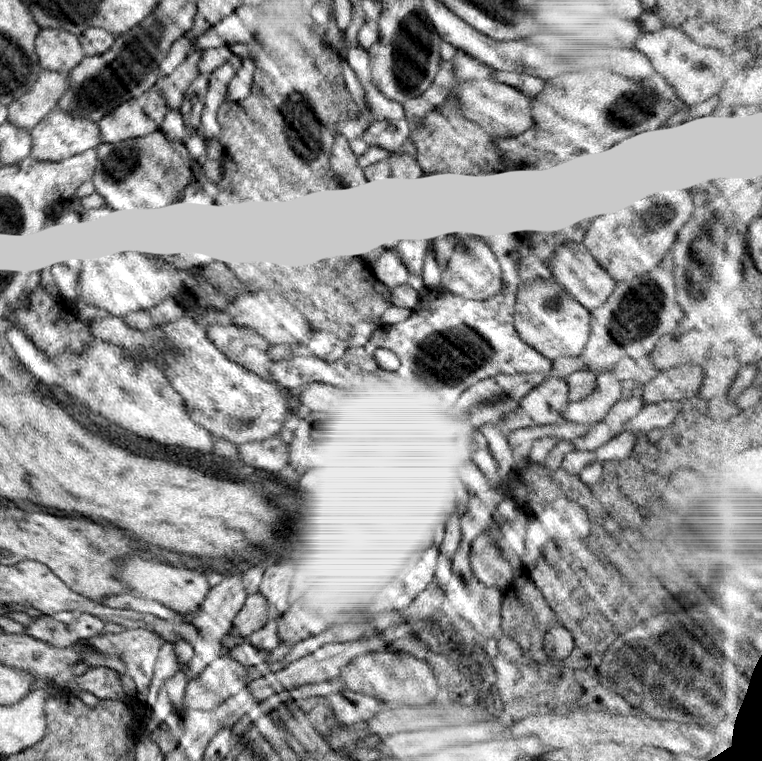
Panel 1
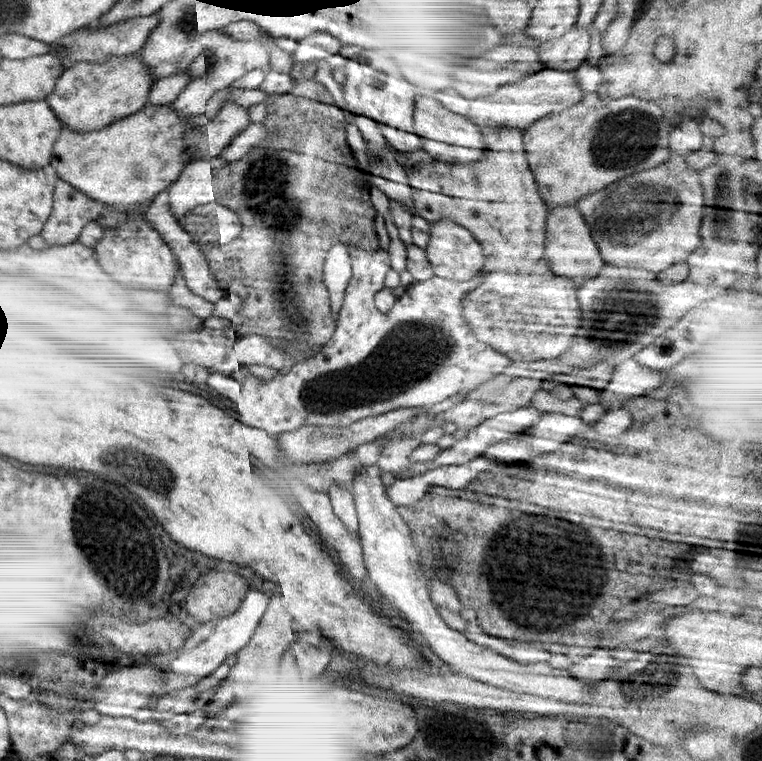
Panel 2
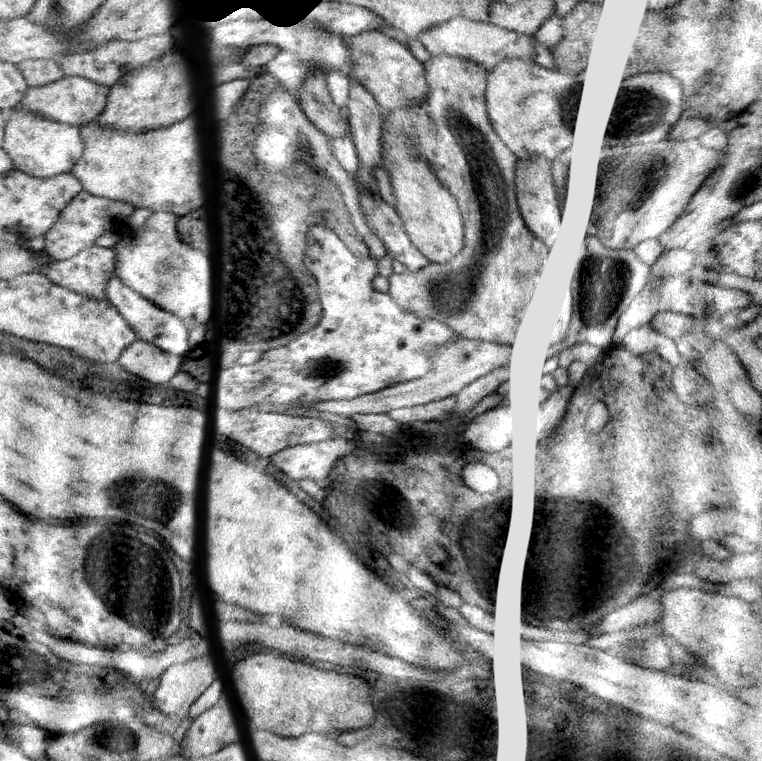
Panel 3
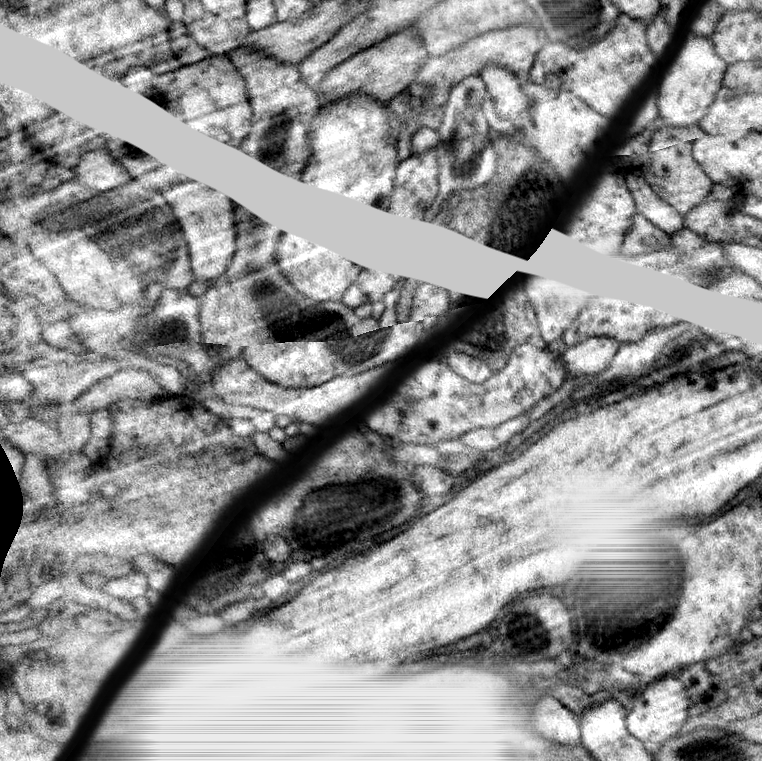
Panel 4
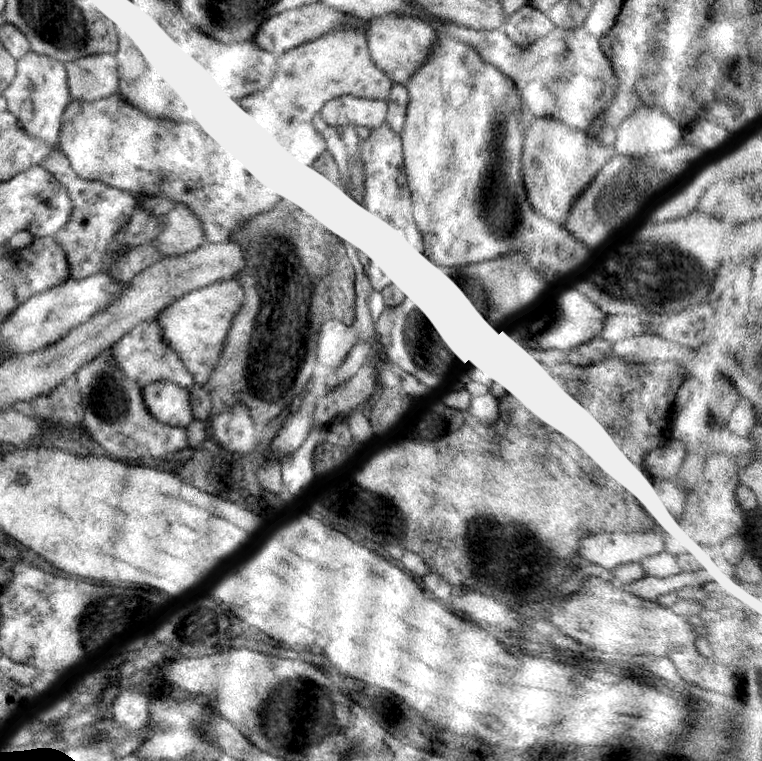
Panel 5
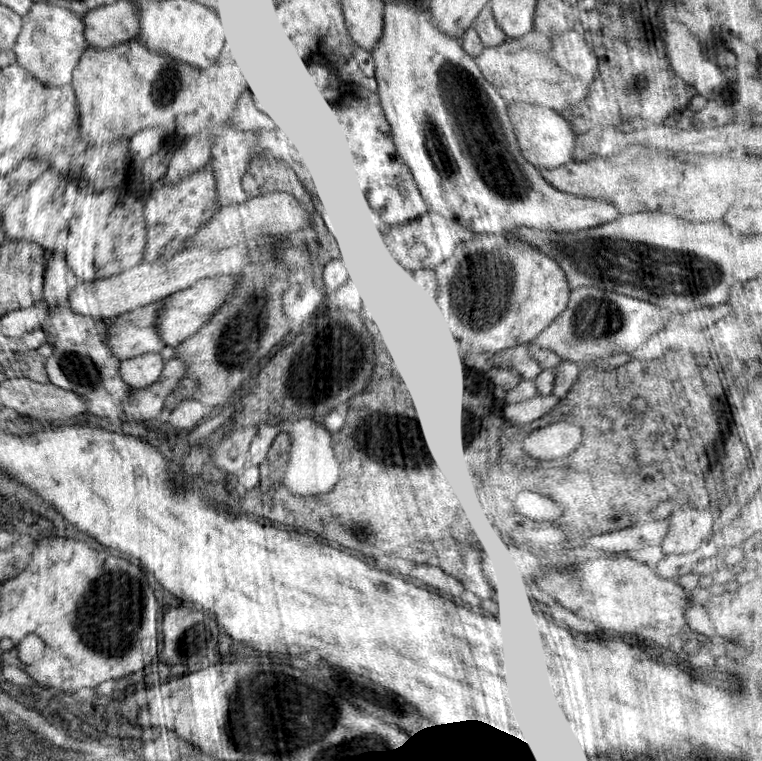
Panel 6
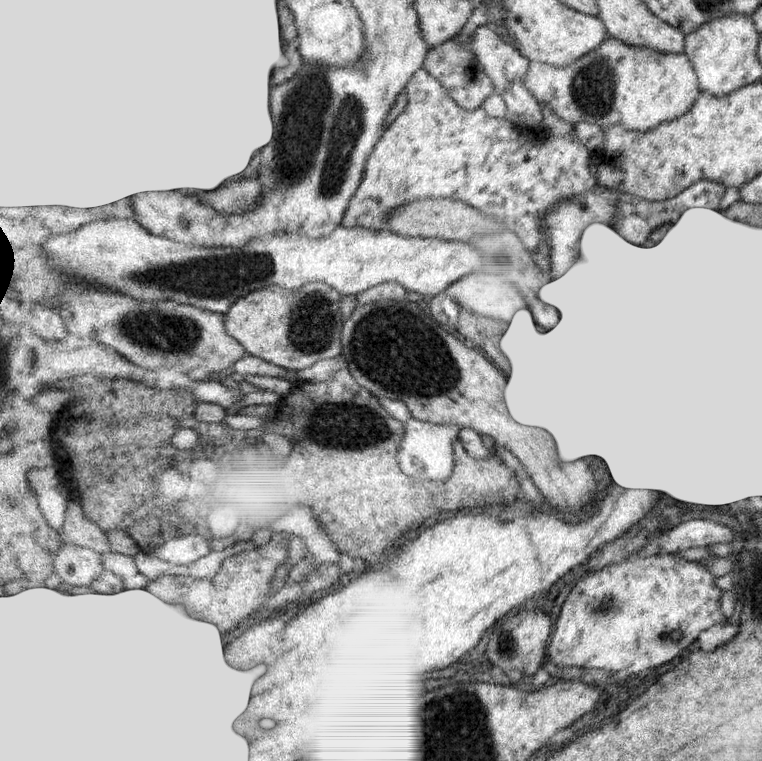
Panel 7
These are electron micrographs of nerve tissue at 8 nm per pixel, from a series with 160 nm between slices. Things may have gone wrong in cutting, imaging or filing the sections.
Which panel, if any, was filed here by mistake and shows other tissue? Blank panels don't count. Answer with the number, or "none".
none

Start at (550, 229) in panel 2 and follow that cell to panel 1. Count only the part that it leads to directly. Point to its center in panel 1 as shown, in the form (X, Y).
(570, 269)

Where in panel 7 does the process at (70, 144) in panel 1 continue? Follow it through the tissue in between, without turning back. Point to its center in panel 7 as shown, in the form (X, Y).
(725, 53)

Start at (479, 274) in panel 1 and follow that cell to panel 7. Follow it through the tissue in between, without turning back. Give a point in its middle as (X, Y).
(327, 126)

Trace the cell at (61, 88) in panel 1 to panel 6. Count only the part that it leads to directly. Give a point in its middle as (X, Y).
(106, 26)

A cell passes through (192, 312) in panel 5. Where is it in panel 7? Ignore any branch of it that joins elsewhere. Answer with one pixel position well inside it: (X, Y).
(492, 298)

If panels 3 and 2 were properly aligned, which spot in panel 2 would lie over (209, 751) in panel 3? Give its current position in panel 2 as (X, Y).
(207, 742)

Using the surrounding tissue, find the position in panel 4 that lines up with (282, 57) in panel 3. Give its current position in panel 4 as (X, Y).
(456, 59)

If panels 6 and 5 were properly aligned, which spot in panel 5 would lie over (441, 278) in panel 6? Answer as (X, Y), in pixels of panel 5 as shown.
(400, 337)

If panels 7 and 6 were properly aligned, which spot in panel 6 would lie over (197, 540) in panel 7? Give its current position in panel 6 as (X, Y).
(581, 540)

